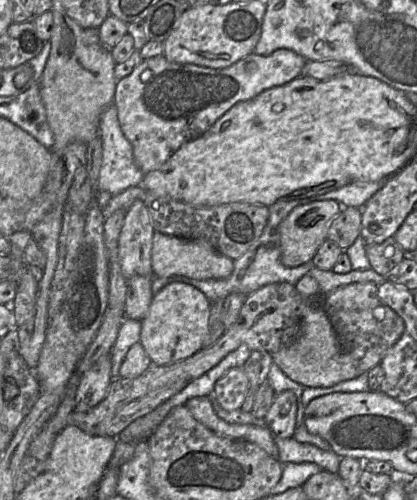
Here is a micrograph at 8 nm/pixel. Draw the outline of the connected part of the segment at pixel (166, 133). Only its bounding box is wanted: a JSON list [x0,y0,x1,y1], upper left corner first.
[114,49,307,174]

